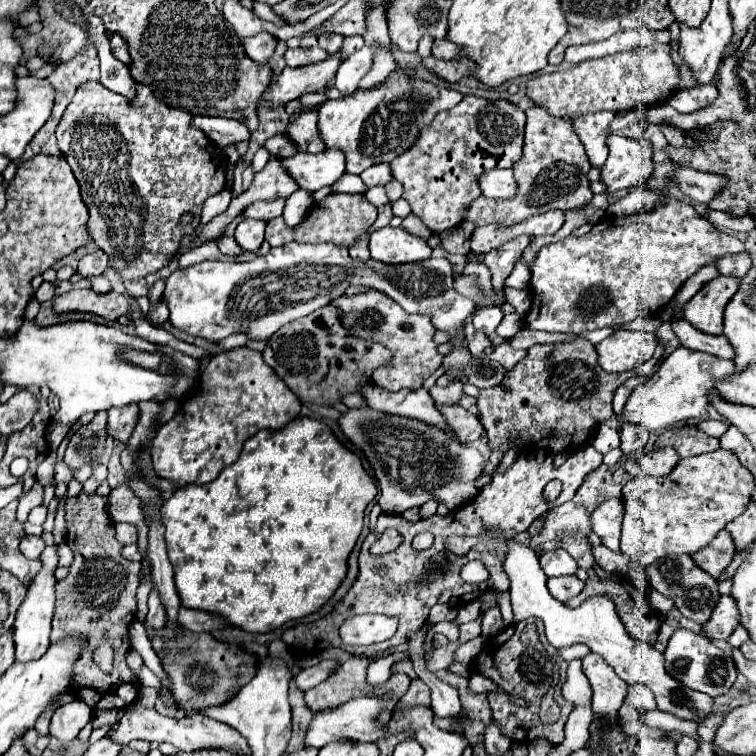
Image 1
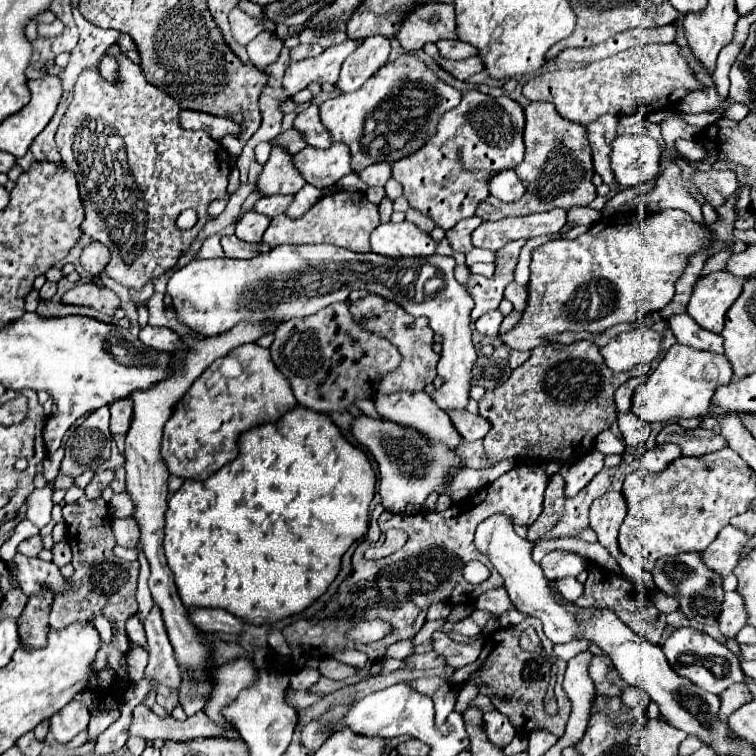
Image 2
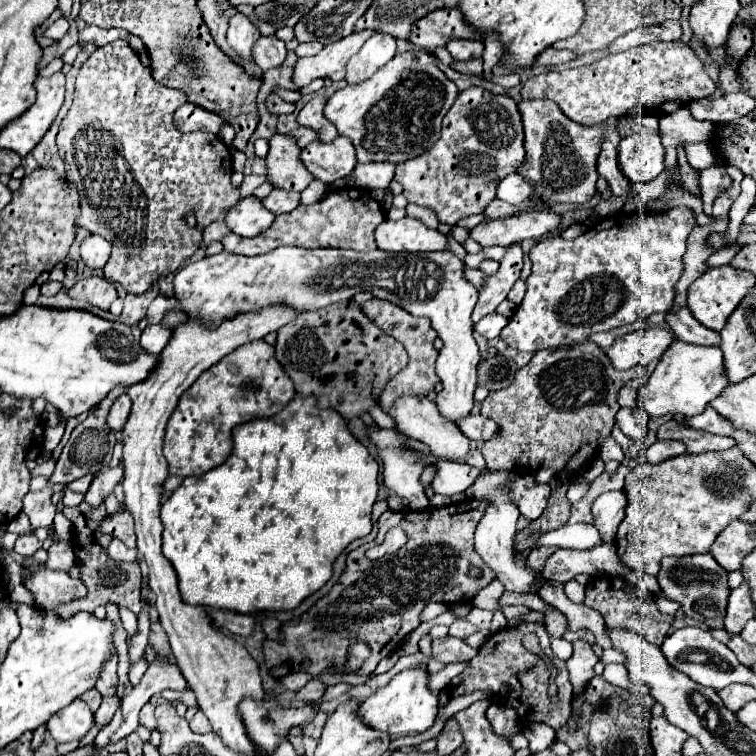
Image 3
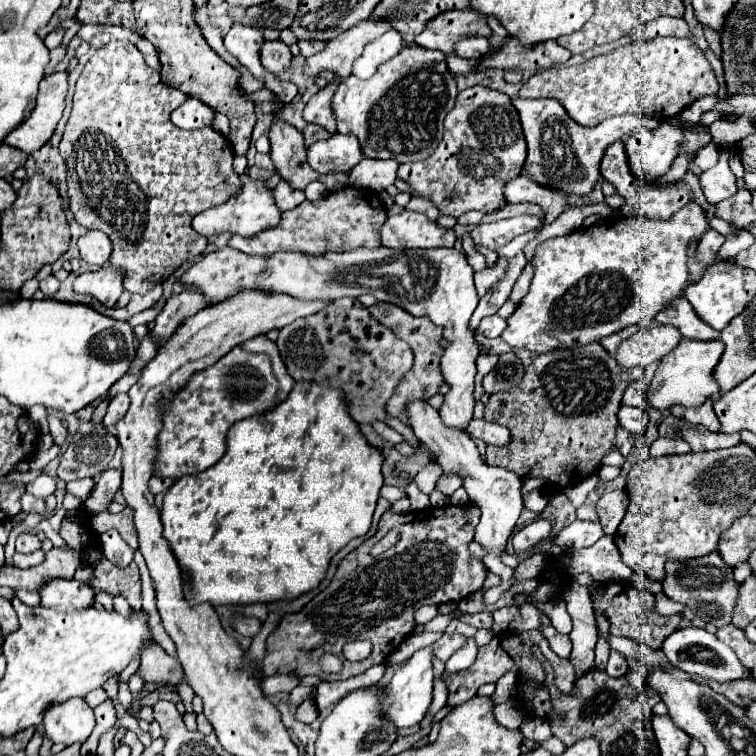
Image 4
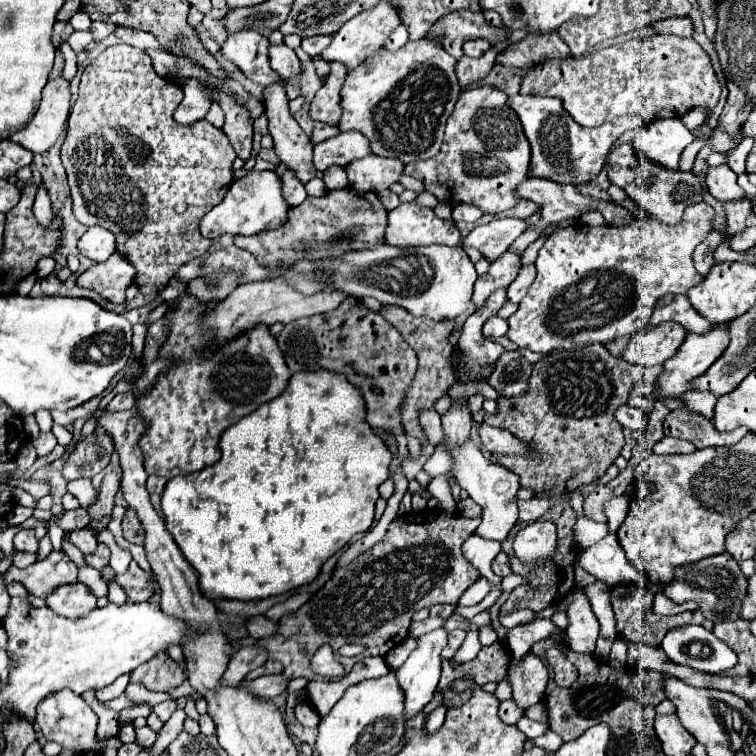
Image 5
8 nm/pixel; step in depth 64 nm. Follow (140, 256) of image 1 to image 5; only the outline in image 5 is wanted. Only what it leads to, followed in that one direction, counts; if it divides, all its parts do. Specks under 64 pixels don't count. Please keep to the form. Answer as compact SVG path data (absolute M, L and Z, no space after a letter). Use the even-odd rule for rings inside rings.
M116 44L116 46L108 46L98 58L90 60L90 64L84 68L82 78L80 78L80 90L78 90L78 100L72 106L70 118L68 118L68 134L66 140L62 144L62 164L66 168L68 174L68 184L70 184L70 196L72 196L72 210L74 216L80 224L84 226L102 226L106 230L110 230L116 236L116 250L136 268L134 274L134 284L140 288L140 292L156 296L164 290L164 286L168 284L168 280L178 272L178 268L194 258L200 258L208 252L210 248L210 240L200 236L200 230L196 228L196 224L200 222L200 216L204 216L204 212L208 212L208 208L214 208L216 204L220 204L228 192L228 188L234 182L234 170L232 170L232 162L236 158L236 152L230 144L230 140L226 138L226 134L220 128L214 128L210 122L202 120L200 124L192 124L192 126L182 126L176 124L172 120L174 110L178 108L178 104L182 102L182 88L174 86L172 80L162 78L154 72L150 56L140 50L134 48L130 44Z

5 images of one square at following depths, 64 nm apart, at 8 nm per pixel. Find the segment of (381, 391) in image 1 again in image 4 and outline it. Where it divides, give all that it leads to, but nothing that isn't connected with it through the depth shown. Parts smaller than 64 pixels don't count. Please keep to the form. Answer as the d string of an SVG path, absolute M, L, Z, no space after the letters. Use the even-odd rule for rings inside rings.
M424 400L408 402L406 414L408 414L408 426L414 432L414 436L422 444L426 444L434 454L438 454L438 462L444 468L444 472L456 472L464 478L464 488L468 492L470 502L478 504L482 510L482 518L480 518L480 524L476 526L474 542L478 542L486 550L486 554L482 558L484 566L492 574L498 574L502 580L499 586L490 588L484 594L484 603L486 605L494 604L504 591L510 590L516 584L514 568L502 564L502 554L506 552L506 542L508 542L508 538L516 526L516 520L522 512L522 494L520 494L522 480L514 472L508 472L506 468L492 468L492 466L484 464L480 460L480 454L478 454L472 438L468 434L464 434L462 430L446 426L440 420L438 410L432 408L428 402L424 402Z

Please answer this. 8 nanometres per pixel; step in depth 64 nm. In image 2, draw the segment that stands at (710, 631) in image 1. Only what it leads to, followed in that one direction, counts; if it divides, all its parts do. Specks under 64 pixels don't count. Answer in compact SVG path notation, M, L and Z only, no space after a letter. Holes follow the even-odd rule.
M726 592L724 602L718 614L718 628L724 638L734 638L736 632L746 624L744 616L744 600L740 600L738 592Z

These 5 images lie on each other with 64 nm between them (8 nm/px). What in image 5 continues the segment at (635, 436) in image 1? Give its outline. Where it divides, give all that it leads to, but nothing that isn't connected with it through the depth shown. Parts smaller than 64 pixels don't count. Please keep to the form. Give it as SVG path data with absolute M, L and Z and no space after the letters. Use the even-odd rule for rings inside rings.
M624 404L624 406L620 406L616 410L616 420L624 428L630 428L634 432L644 432L646 426L648 426L648 416L642 410L638 410L638 408L630 406L630 404Z

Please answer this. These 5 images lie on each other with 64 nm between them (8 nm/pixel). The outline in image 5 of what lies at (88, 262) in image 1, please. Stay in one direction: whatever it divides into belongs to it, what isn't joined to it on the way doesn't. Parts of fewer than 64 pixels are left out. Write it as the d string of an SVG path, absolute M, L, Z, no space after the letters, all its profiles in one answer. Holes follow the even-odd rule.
M92 226L80 236L78 248L80 248L80 254L90 258L92 262L104 262L116 250L116 240L114 240L112 232L104 230L100 226Z

